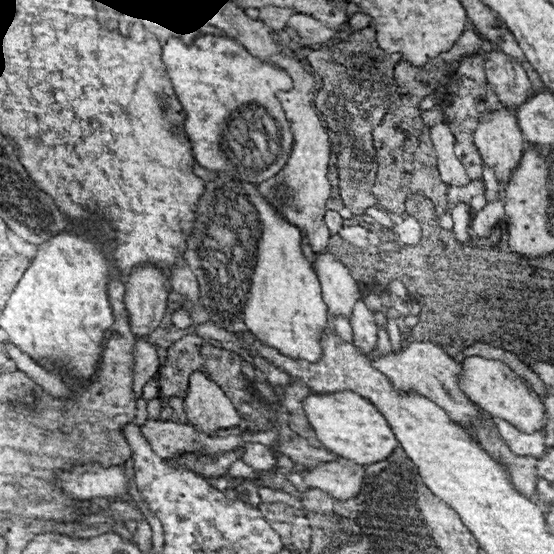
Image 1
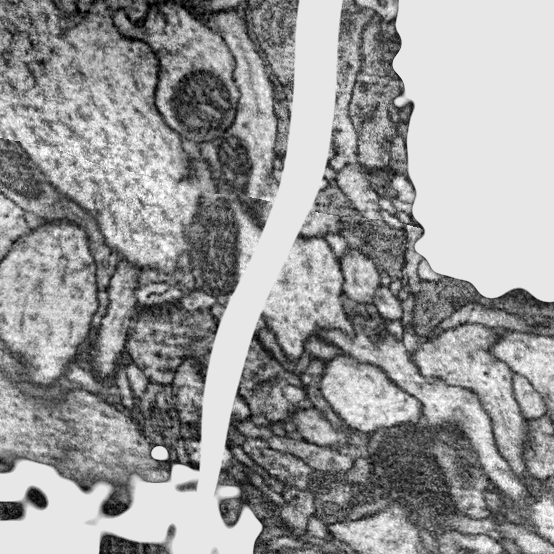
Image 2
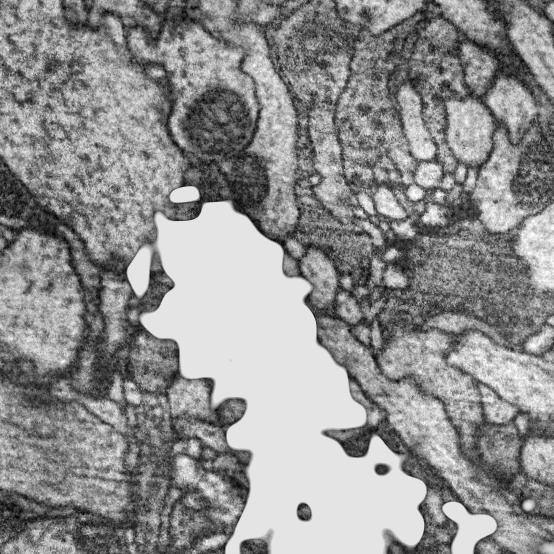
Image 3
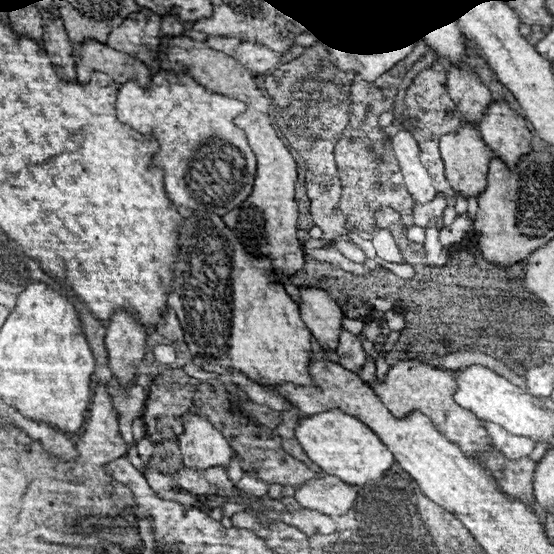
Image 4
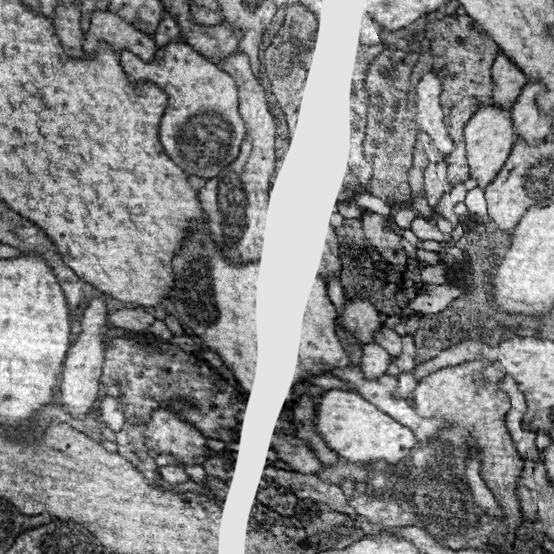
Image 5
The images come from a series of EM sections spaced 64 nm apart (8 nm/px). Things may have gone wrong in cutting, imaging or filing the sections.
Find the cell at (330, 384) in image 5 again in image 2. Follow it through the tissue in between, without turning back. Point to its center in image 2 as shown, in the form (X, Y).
(325, 352)

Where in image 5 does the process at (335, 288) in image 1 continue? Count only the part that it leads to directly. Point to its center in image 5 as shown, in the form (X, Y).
(360, 316)

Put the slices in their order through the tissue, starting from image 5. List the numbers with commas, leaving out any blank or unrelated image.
5, 2, 3, 4, 1

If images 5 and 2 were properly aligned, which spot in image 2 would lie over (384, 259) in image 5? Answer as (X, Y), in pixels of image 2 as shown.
(387, 227)

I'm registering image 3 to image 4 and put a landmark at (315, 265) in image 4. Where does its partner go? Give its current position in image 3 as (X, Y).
(312, 215)

